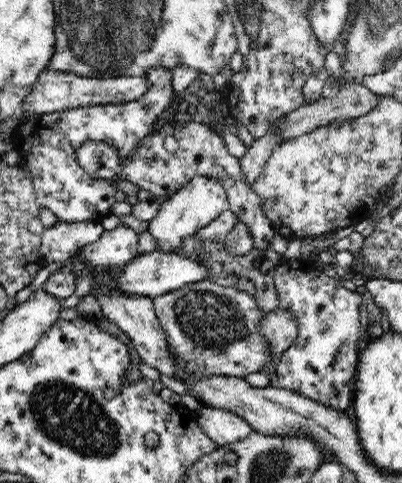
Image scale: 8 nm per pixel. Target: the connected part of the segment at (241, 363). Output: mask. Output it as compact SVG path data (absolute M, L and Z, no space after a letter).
M206 280L186 284L154 297L153 301L171 357L179 374L185 374L189 382L210 376L243 378L254 372L276 371L270 345L258 329L258 320L265 314L250 293Z

